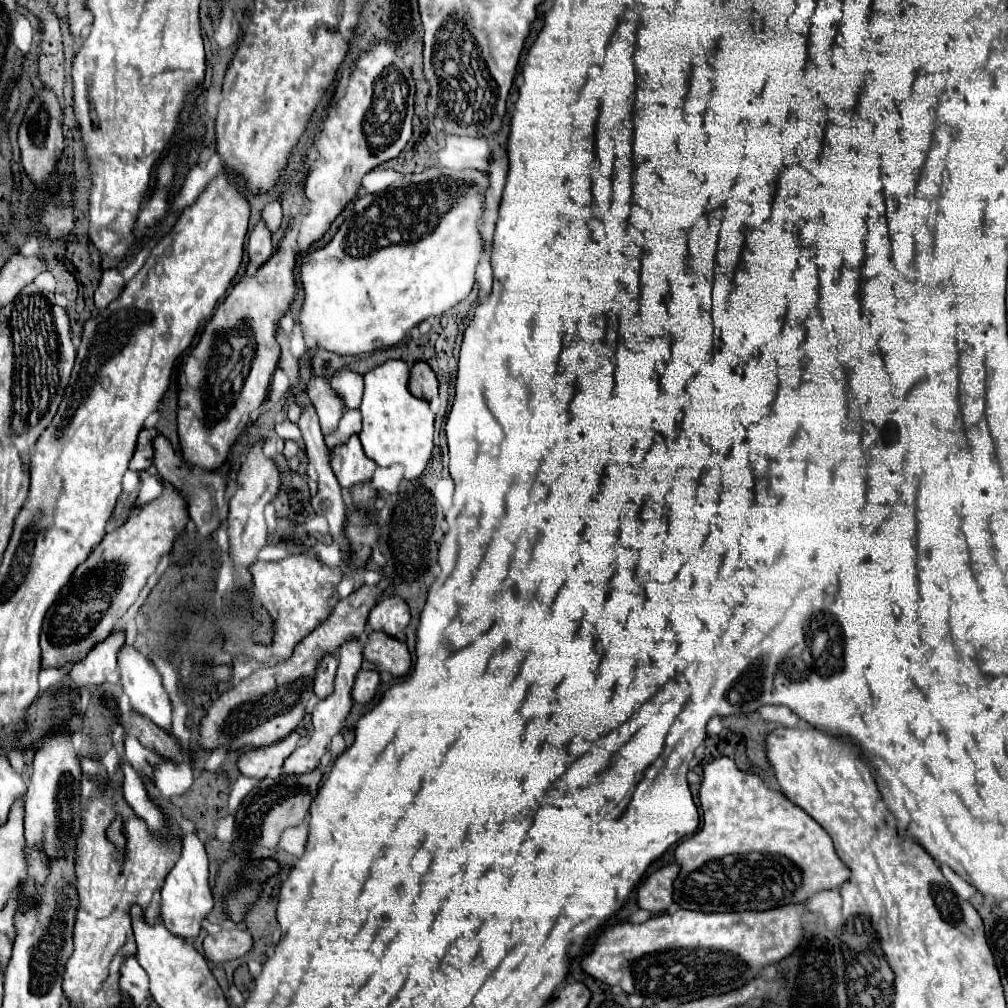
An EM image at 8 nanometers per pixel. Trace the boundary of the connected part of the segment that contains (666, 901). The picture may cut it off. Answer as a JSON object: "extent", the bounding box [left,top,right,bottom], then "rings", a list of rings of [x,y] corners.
{"extent":[637,864,679,914],"rings":[[[677,864],[663,866],[649,874],[639,886],[637,886],[637,906],[643,910],[649,910],[653,914],[665,912],[669,904],[673,902],[673,880],[679,872]]]}

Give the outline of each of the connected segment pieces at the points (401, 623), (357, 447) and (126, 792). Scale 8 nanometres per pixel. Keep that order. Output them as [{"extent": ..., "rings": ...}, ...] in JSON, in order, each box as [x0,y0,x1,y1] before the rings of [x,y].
[{"extent":[367,596,411,636],"rings":[[[387,596],[381,604],[377,604],[369,618],[367,626],[371,632],[385,632],[389,636],[397,636],[411,620],[407,604],[399,596]]]},{"extent":[331,436,375,490],"rings":[[[351,436],[347,444],[333,448],[331,468],[341,488],[349,490],[355,484],[369,482],[373,478],[375,464],[371,464],[371,460],[363,456],[363,446],[359,444],[359,436]]]},{"extent":[115,744,165,832],"rings":[[[115,744],[115,748],[117,748],[117,754],[119,754],[121,770],[125,774],[123,776],[123,796],[125,796],[125,800],[135,810],[135,814],[141,816],[147,822],[147,826],[153,832],[161,832],[165,828],[165,816],[163,816],[163,812],[149,800],[141,774],[123,758],[125,756],[123,744]]]}]

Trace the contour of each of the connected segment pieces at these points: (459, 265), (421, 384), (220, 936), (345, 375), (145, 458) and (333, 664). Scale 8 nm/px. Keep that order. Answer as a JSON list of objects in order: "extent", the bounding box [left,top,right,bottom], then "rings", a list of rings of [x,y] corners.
[{"extent":[297,168,487,356],"rings":[[[425,168],[419,174],[403,176],[397,184],[393,182],[379,194],[357,198],[353,204],[355,220],[343,222],[331,242],[301,258],[299,278],[305,298],[297,324],[305,338],[307,356],[313,356],[317,348],[337,356],[359,356],[395,346],[405,338],[405,332],[419,322],[429,316],[441,316],[451,306],[465,300],[473,290],[475,266],[481,256],[477,220],[483,204],[475,196],[483,194],[487,184],[487,174],[483,174],[481,184],[479,180],[455,182],[441,176],[437,168]]]},{"extent":[409,362,437,400],"rings":[[[415,362],[409,370],[409,392],[421,400],[431,400],[437,396],[435,372],[425,362]]]},{"extent":[203,928,253,962],"rings":[[[231,928],[211,934],[203,942],[203,950],[211,962],[227,962],[245,956],[253,948],[253,938],[249,932]]]},{"extent":[331,370,364,408],"rings":[[[339,370],[339,374],[331,378],[331,388],[343,398],[347,408],[359,408],[364,390],[364,379],[361,374],[353,370]]]},{"extent":[129,428,157,472],"rings":[[[145,428],[139,434],[137,450],[129,462],[129,468],[135,472],[143,472],[153,464],[153,440],[157,436],[157,428]]]},{"extent":[315,656,337,700],"rings":[[[325,656],[317,668],[315,676],[315,696],[319,700],[327,698],[333,692],[333,680],[335,680],[335,670],[337,670],[337,658],[335,656]]]}]

